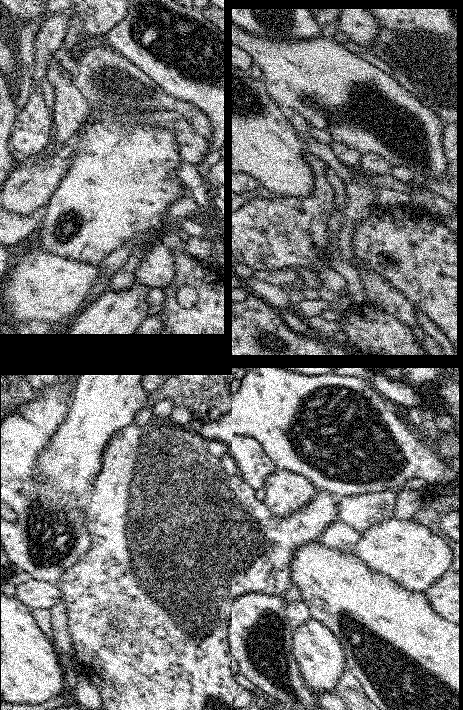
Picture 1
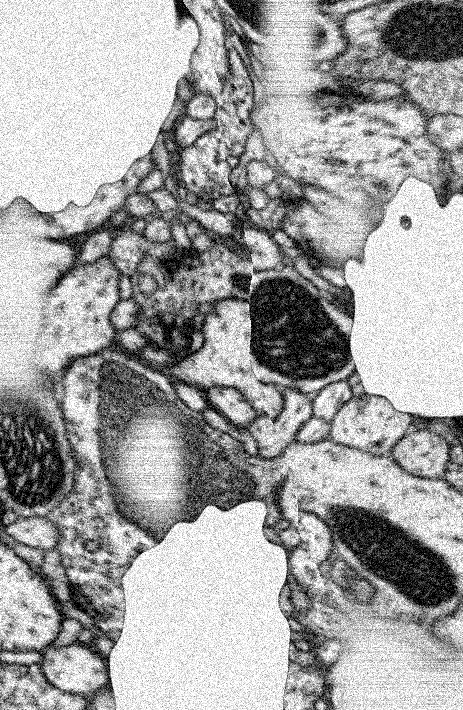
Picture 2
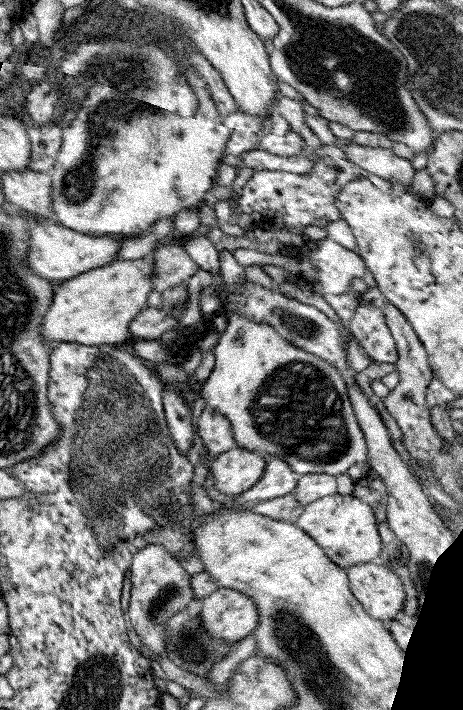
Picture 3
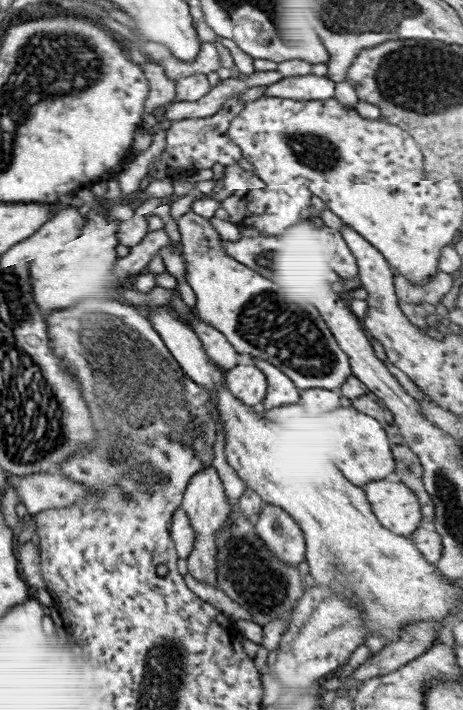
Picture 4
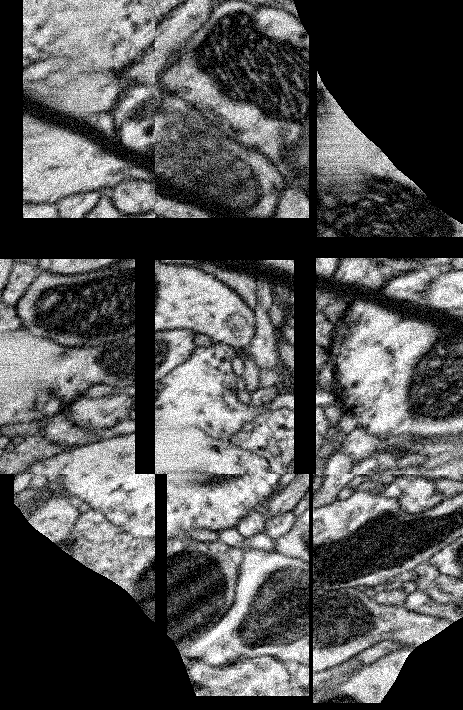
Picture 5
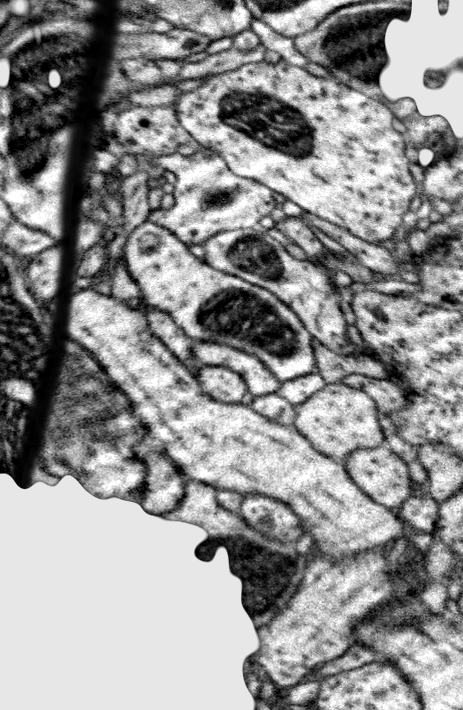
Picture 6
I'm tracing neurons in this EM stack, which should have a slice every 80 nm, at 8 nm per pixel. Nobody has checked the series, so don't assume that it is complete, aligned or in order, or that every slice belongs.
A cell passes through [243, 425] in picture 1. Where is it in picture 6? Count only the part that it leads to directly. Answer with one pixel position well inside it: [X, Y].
[215, 306]

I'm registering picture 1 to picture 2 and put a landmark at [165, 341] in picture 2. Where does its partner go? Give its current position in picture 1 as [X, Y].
[206, 395]

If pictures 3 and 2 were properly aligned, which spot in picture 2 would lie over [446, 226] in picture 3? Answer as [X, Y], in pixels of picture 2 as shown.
[395, 95]

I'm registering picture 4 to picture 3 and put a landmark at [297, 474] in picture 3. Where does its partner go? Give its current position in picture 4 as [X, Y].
[295, 388]

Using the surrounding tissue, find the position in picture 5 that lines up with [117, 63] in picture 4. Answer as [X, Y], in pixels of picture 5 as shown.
[414, 412]

